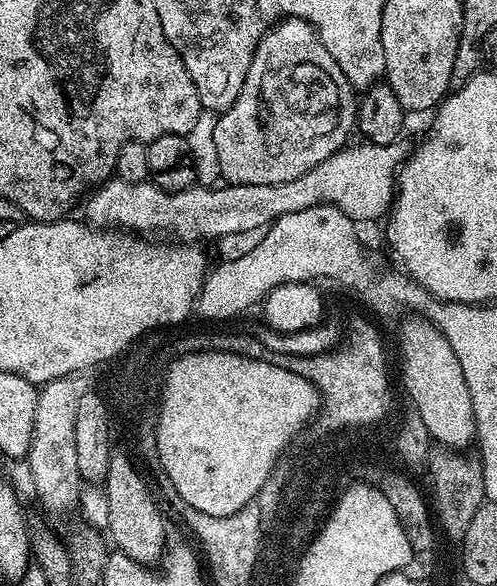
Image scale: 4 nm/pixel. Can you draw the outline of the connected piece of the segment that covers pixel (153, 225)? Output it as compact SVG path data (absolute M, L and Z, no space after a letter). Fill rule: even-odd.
M402 140L388 145L358 144L351 143L339 149L289 183L227 183L222 186L224 189L192 187L170 193L150 180L129 183L108 179L86 194L82 216L96 227L114 227L132 235L150 235L175 243L203 243L203 240L211 241L214 237L231 237L234 233L251 233L254 229L263 231L283 215L321 204L336 205L356 223L375 221L379 216L382 218L393 204L397 174L409 156L409 149L403 146Z

